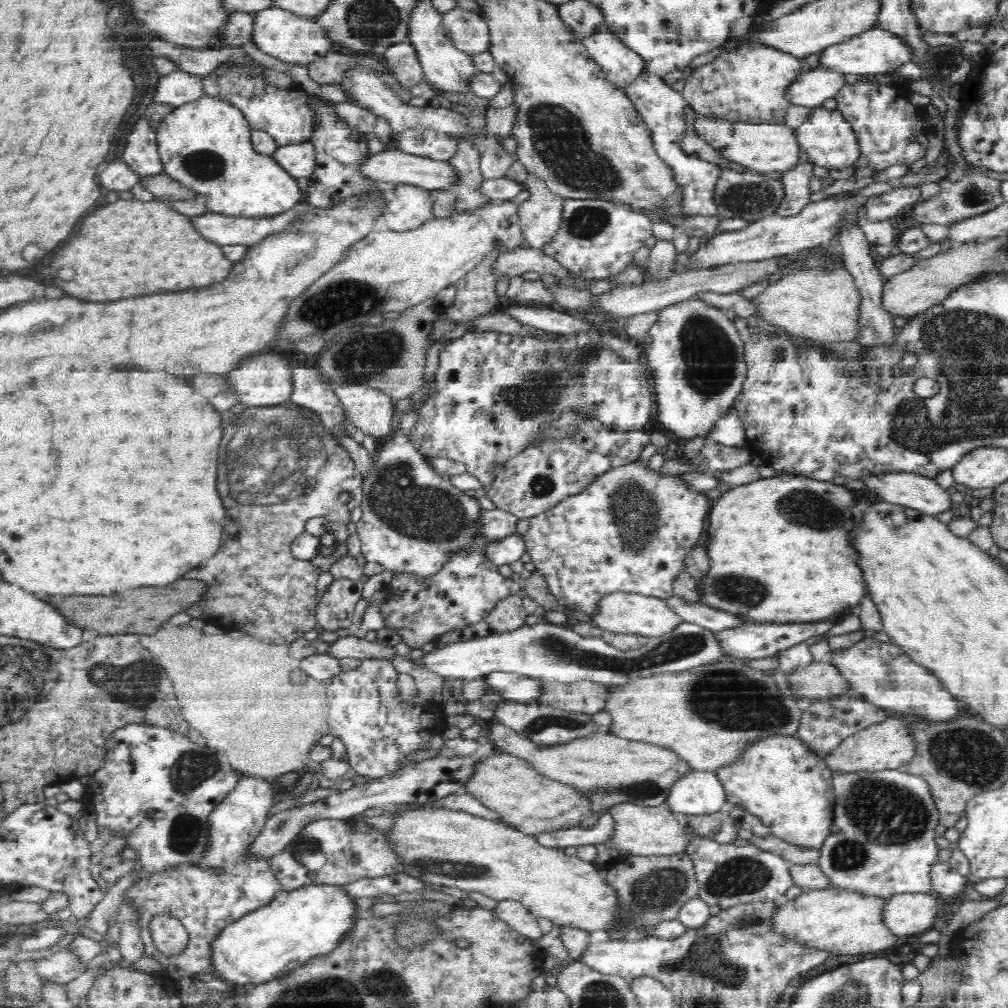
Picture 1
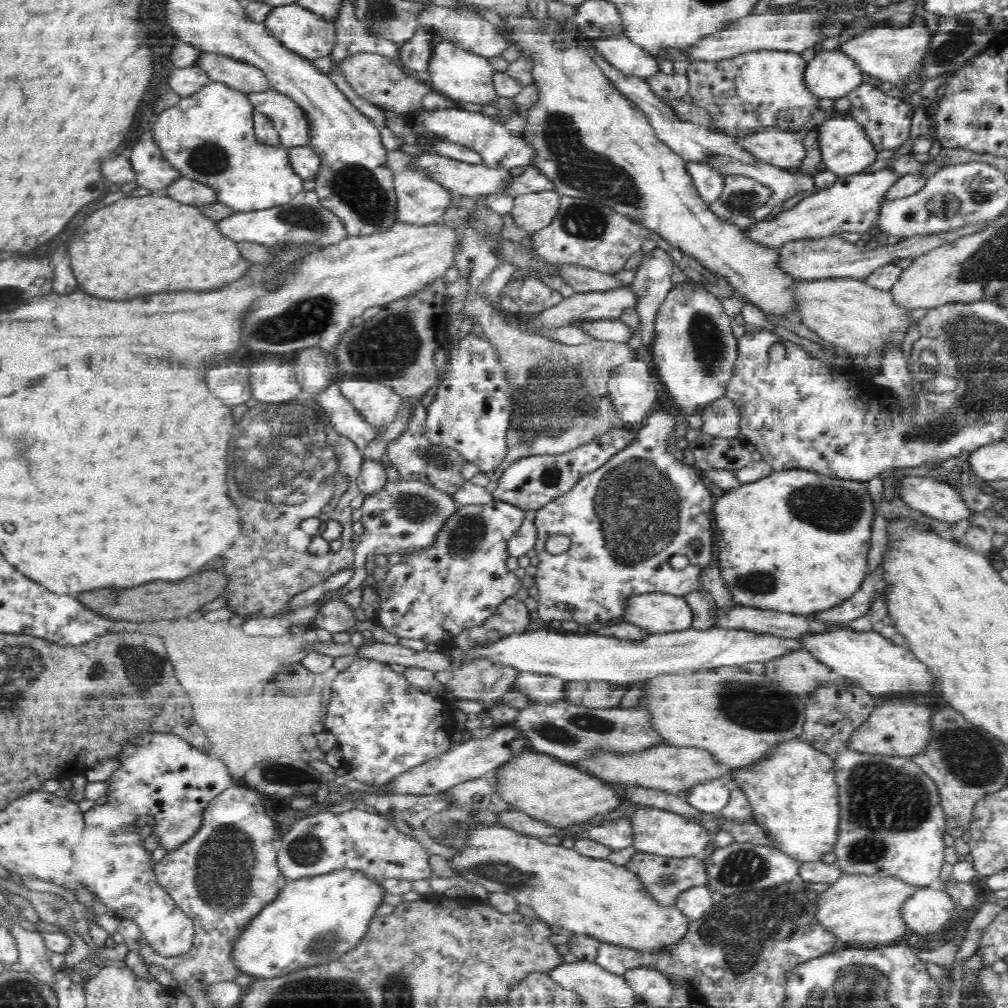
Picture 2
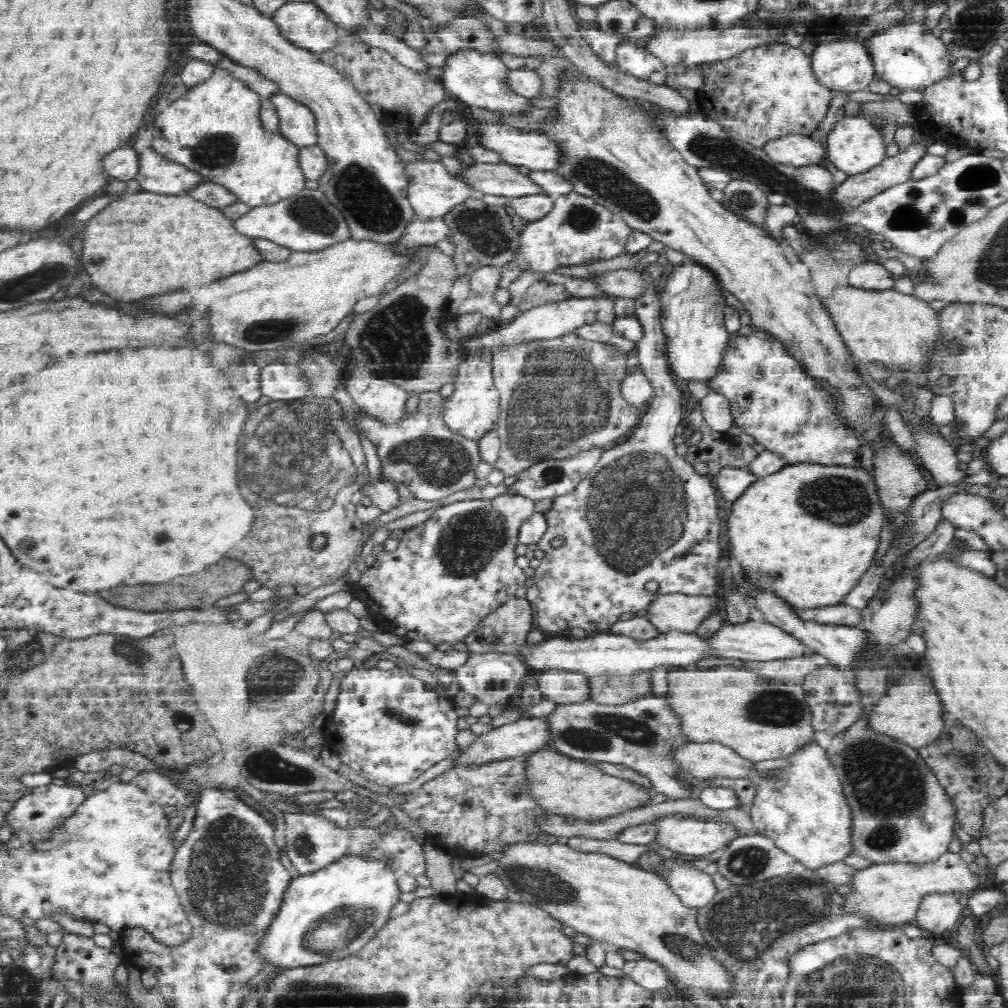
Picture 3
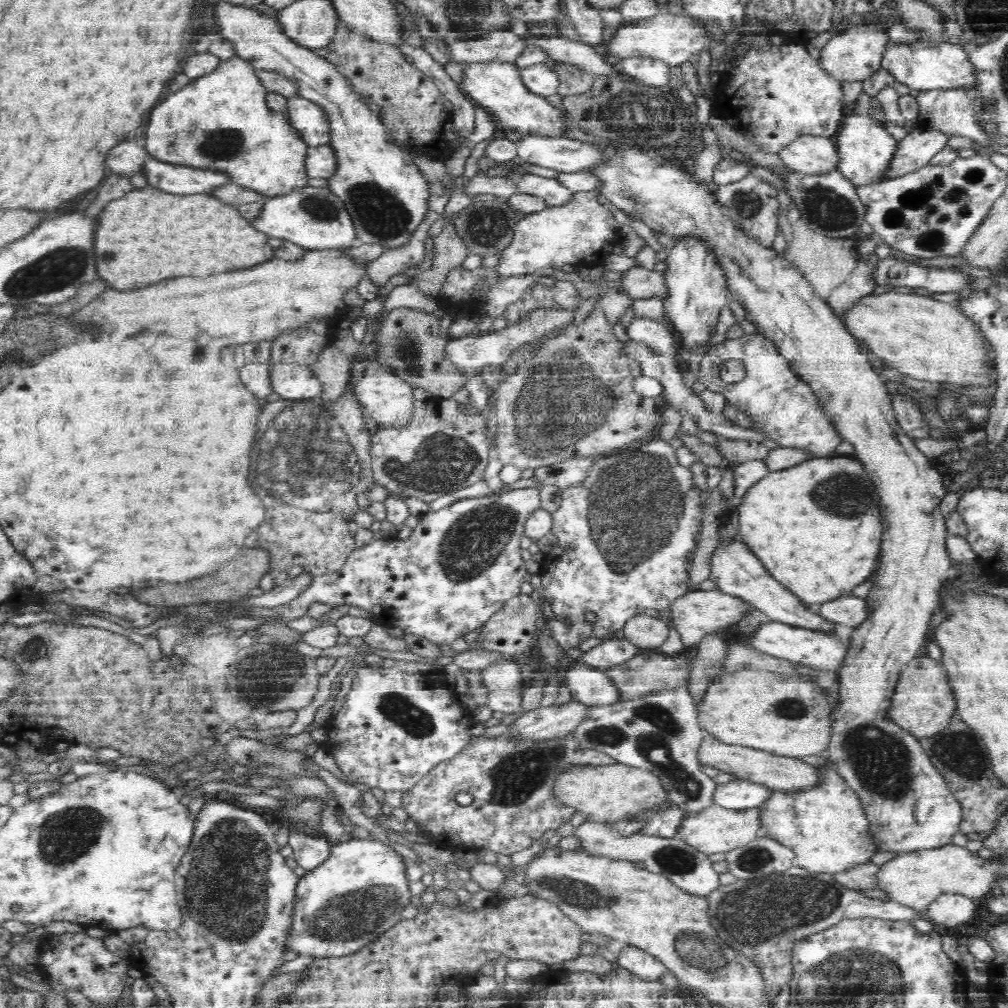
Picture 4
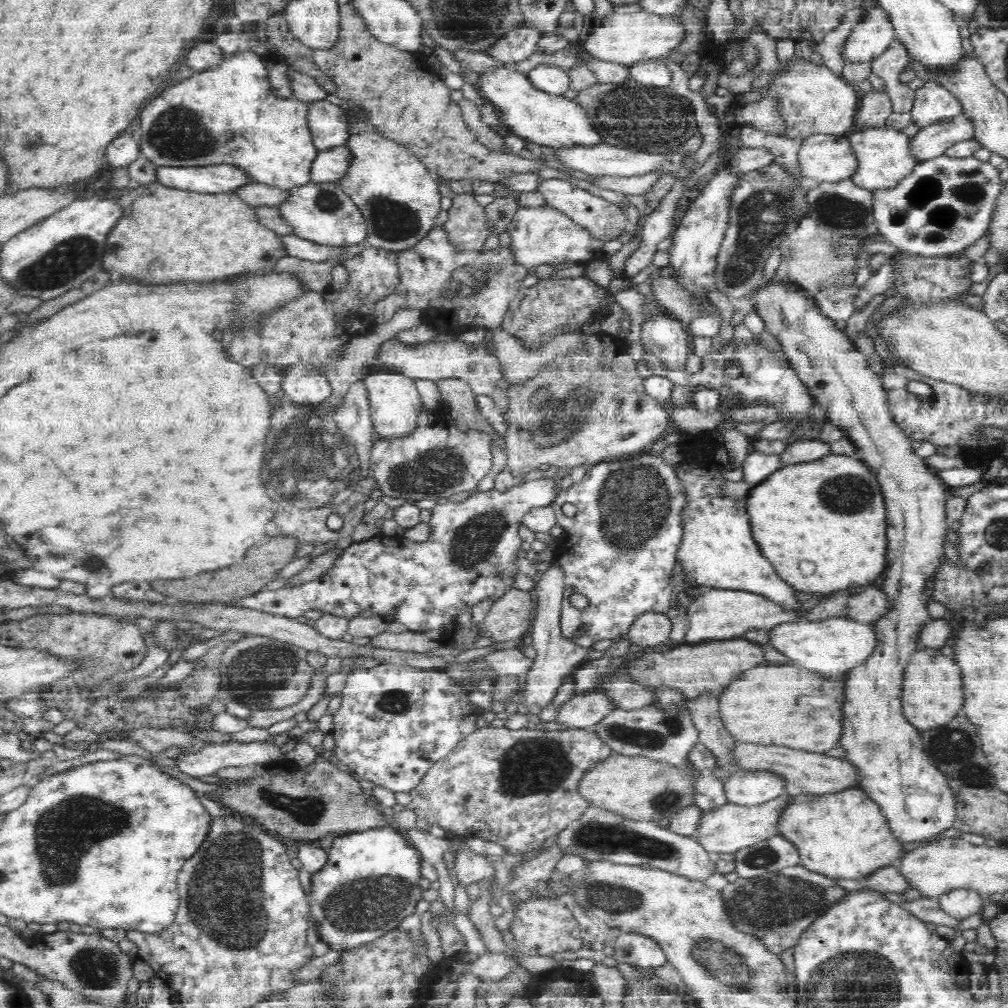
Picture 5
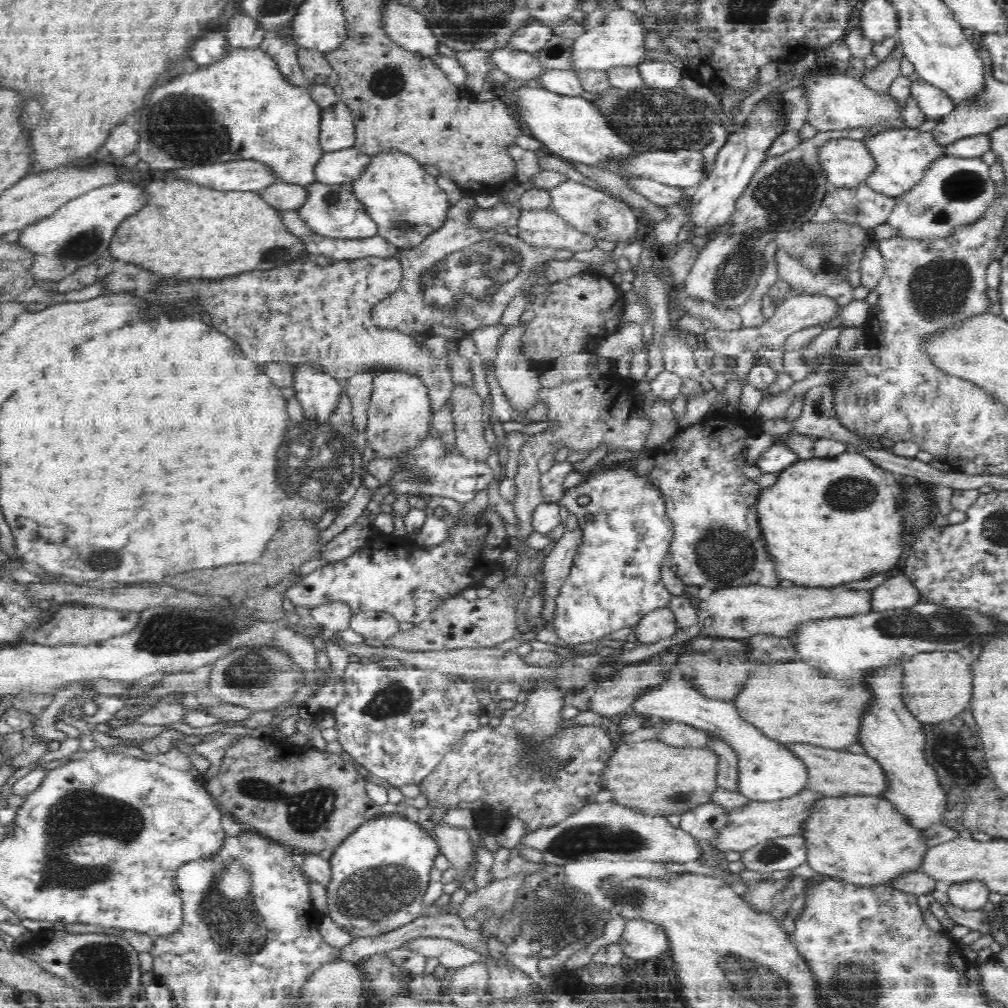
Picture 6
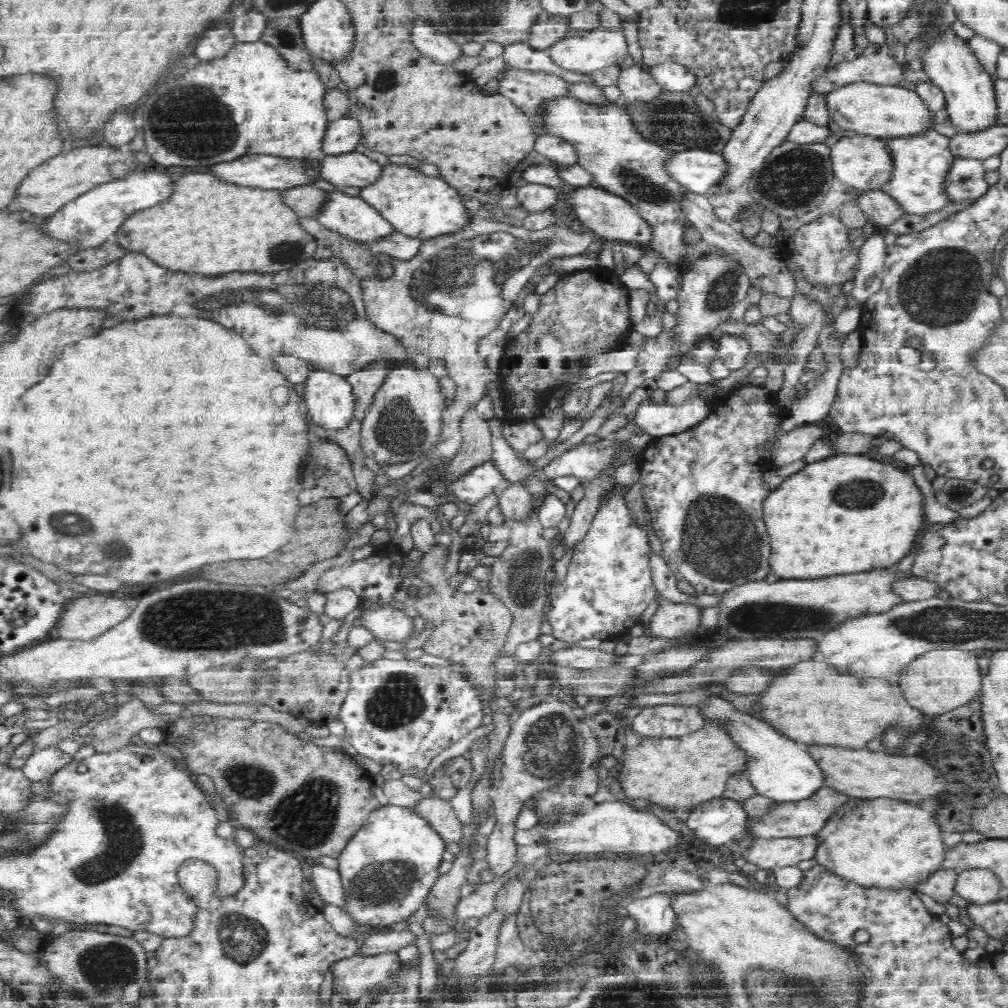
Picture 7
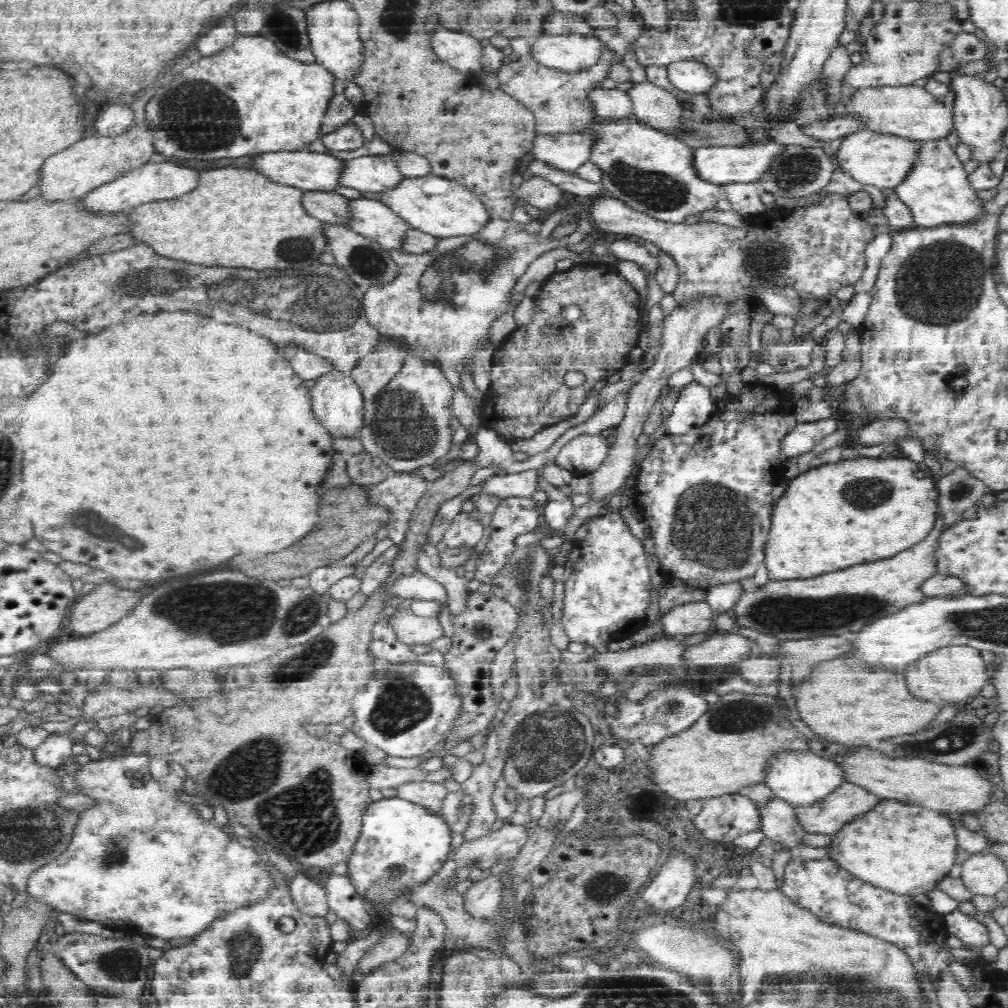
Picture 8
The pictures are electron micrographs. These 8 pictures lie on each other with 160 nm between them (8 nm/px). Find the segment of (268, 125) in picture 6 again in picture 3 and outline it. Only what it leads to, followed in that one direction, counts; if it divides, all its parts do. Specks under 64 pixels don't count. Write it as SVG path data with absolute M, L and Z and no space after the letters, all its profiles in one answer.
M216 67L210 78L206 78L206 80L202 80L202 82L196 84L196 86L190 87L180 98L176 98L176 100L156 116L154 128L155 132L151 145L152 150L162 155L166 160L177 162L192 171L198 172L198 175L205 176L206 180L226 186L231 192L240 197L240 201L250 206L256 207L262 206L262 204L274 204L274 202L278 202L278 200L292 196L304 189L304 183L307 181L307 178L299 164L299 152L301 147L294 144L291 140L288 140L278 128L274 130L265 128L261 121L261 96L243 80L232 76L230 70L227 68Z

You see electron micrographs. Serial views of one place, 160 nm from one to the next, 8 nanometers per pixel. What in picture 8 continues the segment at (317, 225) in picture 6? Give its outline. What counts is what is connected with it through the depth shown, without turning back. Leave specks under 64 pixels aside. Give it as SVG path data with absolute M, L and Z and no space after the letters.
M366 197L352 200L351 207L354 211L351 229L374 239L379 242L386 250L401 250L403 247L406 233L410 230L410 223L404 220L393 208L384 204L381 200L377 201Z

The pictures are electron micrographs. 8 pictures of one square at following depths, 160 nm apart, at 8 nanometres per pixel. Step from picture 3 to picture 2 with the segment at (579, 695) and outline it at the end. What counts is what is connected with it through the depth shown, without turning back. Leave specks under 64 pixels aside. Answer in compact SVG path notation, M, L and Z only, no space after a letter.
M526 671L518 675L514 687L527 694L537 705L566 700L568 684L568 680L559 676Z

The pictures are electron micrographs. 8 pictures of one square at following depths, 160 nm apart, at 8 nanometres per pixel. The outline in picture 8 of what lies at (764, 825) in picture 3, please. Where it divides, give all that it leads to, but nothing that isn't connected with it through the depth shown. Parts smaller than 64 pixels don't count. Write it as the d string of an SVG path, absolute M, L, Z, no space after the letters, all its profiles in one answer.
M886 799L873 811L848 823L842 832L836 834L836 840L828 848L831 857L856 877L876 887L913 898L938 889L938 884L948 877L960 850L955 829L958 825L953 815L920 808L911 802Z

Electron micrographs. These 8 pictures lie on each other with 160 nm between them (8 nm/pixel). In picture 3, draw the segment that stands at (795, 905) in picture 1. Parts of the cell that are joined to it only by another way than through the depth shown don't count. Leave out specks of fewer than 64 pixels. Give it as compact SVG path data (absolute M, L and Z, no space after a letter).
M946 852L937 860L924 863L890 862L873 864L854 876L853 891L846 897L850 909L874 917L874 924L905 925L916 921L922 901L936 893L950 893L967 899L980 888L980 878L959 854Z

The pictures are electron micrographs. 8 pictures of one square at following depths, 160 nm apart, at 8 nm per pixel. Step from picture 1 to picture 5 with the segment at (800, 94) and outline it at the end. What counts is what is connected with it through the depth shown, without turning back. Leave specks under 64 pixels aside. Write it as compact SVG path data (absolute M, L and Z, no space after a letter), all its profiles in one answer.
M880 5L864 10L862 18L846 43L845 55L854 62L871 62L896 39L895 31L889 14Z

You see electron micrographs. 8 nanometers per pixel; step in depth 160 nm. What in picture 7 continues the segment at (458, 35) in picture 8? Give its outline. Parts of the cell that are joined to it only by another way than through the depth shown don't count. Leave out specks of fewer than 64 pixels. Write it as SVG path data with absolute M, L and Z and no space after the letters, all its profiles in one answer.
M421 20L414 26L413 41L424 56L428 56L440 64L452 65L456 64L460 58L464 58L461 42L440 32L432 24Z

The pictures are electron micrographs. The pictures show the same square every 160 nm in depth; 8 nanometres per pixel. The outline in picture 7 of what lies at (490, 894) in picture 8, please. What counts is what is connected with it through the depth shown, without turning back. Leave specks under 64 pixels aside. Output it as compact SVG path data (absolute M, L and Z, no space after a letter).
M575 696L559 697L552 702L542 702L536 708L530 708L526 712L521 712L521 717L513 722L511 731L507 736L503 746L503 766L500 774L501 779L495 788L494 806L492 810L493 817L496 819L493 833L489 836L487 843L488 870L496 880L507 878L518 865L518 846L513 842L514 830L516 830L516 821L518 815L524 808L524 802L534 798L536 795L543 793L549 788L561 785L566 780L573 779L579 771L580 762L584 758L584 741L582 730L580 729L579 717L580 707L575 701Z

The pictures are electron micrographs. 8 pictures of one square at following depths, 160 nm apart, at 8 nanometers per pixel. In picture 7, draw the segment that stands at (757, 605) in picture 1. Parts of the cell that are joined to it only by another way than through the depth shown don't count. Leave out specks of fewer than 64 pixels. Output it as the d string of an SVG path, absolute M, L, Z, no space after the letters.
M837 453L808 462L769 496L764 504L764 520L772 542L770 566L780 578L818 578L891 566L915 548L914 542L926 530L925 494L910 469L901 463L862 454Z

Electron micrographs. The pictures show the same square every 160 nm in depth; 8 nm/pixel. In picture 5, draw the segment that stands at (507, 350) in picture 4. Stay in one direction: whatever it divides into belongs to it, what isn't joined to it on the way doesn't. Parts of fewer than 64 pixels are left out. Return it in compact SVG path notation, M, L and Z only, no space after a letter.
M394 334L392 338L384 340L375 347L378 348L378 352L376 352L378 363L387 366L391 371L404 374L414 380L431 380L436 384L442 382L442 380L450 379L465 381L477 396L488 396L495 401L495 407L499 410L502 419L507 423L512 419L509 390L498 386L498 382L502 380L499 373L499 363L494 356L494 351L493 355L489 355L484 344L477 349L470 349L460 340L450 341L449 343L426 342L412 345L401 342Z

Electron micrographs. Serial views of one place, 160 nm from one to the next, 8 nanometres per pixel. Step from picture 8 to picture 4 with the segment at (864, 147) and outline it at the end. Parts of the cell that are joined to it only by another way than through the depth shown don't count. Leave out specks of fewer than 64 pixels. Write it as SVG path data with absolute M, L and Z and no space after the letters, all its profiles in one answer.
M797 137L779 155L792 171L806 176L828 176L840 170L841 156L835 137Z

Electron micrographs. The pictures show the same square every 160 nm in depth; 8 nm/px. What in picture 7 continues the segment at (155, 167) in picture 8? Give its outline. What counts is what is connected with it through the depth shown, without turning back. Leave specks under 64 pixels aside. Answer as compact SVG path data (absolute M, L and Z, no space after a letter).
M142 170L135 171L130 175L126 175L120 179L112 180L111 182L102 184L88 192L78 196L77 199L66 203L59 211L51 215L47 232L60 238L69 238L69 240L79 240L79 249L90 248L90 246L98 246L100 242L108 242L110 235L116 233L122 226L122 223L133 213L144 208L156 206L156 204L168 200L174 194L175 184L178 176L170 176L162 170Z

